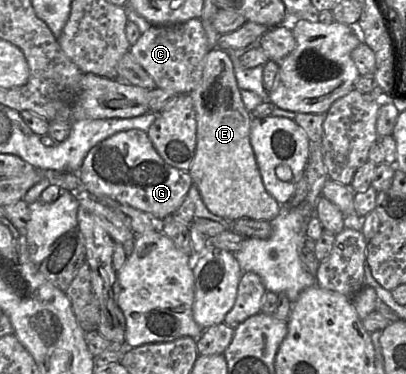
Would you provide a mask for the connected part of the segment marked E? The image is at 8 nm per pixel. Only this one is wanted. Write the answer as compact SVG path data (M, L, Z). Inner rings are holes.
M211 49L198 86L189 93L197 121L196 149L189 169L202 201L214 215L234 221L240 218L271 221L281 205L266 191L250 143L251 115L245 108L228 52Z

